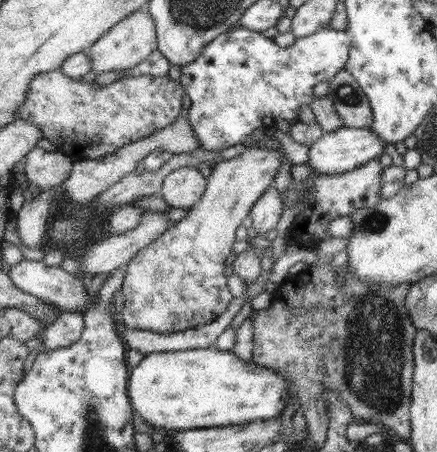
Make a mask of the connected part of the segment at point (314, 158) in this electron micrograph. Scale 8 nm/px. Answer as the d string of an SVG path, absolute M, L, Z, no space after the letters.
M342 127L332 132L323 132L322 136L310 147L308 163L317 174L333 175L352 170L366 164L372 158L385 158L384 148L387 142L370 127Z

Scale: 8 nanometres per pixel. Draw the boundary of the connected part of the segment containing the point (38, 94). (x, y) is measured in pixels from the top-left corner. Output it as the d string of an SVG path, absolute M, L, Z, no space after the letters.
M60 70L36 75L16 121L32 120L59 152L98 159L153 135L179 120L187 90L166 76L124 76L106 86L70 78Z

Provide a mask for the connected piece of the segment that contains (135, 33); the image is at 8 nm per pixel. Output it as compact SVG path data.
M136 11L96 42L89 56L93 72L99 75L116 72L116 70L137 68L142 62L146 62L156 50L159 50L159 30L154 16L150 12Z

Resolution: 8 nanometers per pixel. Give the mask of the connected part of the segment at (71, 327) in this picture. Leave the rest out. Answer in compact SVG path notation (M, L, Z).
M66 311L58 321L47 328L45 340L42 342L48 351L72 346L82 338L86 325L84 313Z

